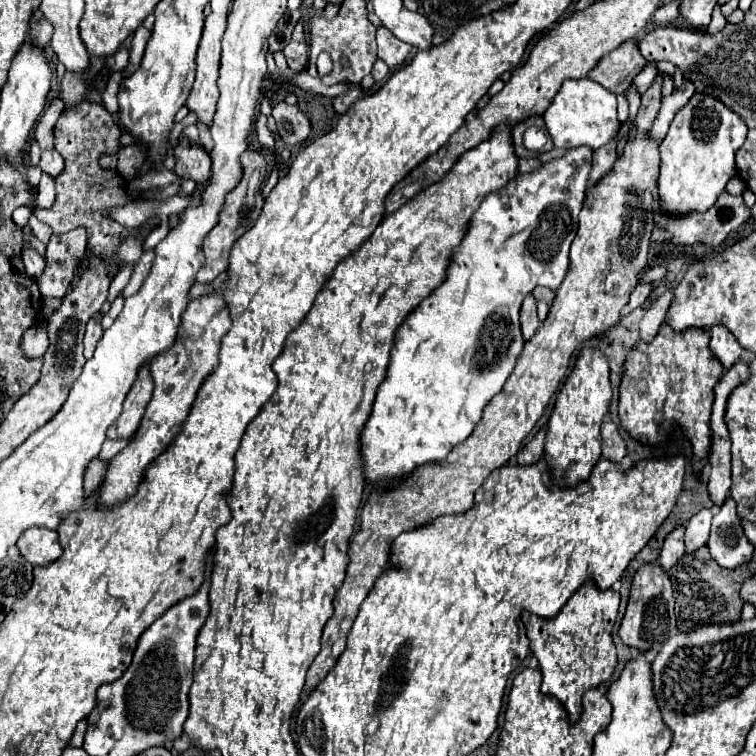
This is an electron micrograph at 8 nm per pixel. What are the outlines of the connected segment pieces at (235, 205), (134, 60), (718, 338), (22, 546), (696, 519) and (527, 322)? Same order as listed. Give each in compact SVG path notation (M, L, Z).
M250 149L242 155L242 165L244 165L244 177L240 181L240 185L236 189L232 189L226 197L226 207L222 209L220 213L220 221L218 225L206 235L204 239L204 255L206 255L206 261L204 261L204 267L198 271L196 275L196 281L198 283L208 283L212 281L218 273L226 271L228 269L228 257L230 257L230 249L232 245L242 237L242 233L246 233L252 223L258 219L260 215L260 209L264 205L264 199L260 195L260 187L262 183L266 181L266 173L268 173L268 165L266 165L266 159L262 155L262 151L258 149Z
M138 27L132 41L130 41L130 63L128 63L128 69L126 69L126 75L134 73L136 67L140 65L140 59L144 55L144 47L146 47L146 41L150 37L150 31L146 27Z
M722 325L710 327L710 335L712 335L710 351L720 359L724 369L730 369L736 363L736 359L740 357L740 353L742 353L742 345Z
M40 527L26 529L16 545L22 557L32 565L48 565L62 555L62 545L58 543L58 531L50 529Z
M712 509L698 511L688 523L686 523L686 551L692 553L708 543L710 535L710 523L712 523Z
M530 293L524 303L522 303L522 309L520 309L520 323L522 323L522 333L524 333L524 339L528 341L534 333L536 333L536 327L540 325L538 317L536 317L536 297Z

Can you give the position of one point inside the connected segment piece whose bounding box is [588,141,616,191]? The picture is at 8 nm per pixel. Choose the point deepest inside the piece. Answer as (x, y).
(604, 158)

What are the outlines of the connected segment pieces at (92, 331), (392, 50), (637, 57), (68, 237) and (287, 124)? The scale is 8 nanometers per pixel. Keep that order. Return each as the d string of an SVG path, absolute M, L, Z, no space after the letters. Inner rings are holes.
M90 319L86 326L86 331L83 339L83 354L86 360L92 358L96 345L98 341L101 339L103 332L104 330L101 326L100 320Z
M384 25L378 27L376 41L378 41L378 57L384 59L390 69L396 69L398 65L402 65L410 55L408 43L394 39L394 35L390 35L390 31Z
M630 39L622 43L616 51L602 57L588 77L604 85L608 91L624 93L644 65L646 59L642 59L642 53L638 53L636 39Z
M78 227L64 235L52 235L46 245L46 271L38 279L42 297L62 299L74 283L78 259L84 257L88 235L84 227Z
M280 101L272 109L272 117L276 119L278 133L286 145L298 145L310 135L310 121L296 105Z

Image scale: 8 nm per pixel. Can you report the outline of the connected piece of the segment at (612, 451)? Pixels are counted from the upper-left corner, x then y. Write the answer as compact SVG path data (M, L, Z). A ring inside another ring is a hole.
M612 421L602 423L602 457L620 463L626 455L626 443L618 431L618 427Z

